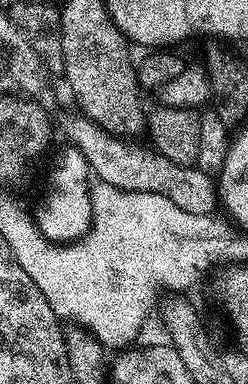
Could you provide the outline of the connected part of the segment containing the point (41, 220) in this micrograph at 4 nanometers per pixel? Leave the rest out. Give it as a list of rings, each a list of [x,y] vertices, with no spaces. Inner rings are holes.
[[[62,146],[62,149],[58,152],[58,157],[54,160],[54,165],[50,168],[50,177],[46,180],[46,193],[43,194],[38,209],[33,209],[32,212],[34,225],[43,238],[55,244],[69,244],[81,240],[90,231],[90,223],[94,221],[94,215],[92,214],[94,204],[90,200],[91,187],[92,173],[88,162],[80,154],[80,150],[73,146]]]

